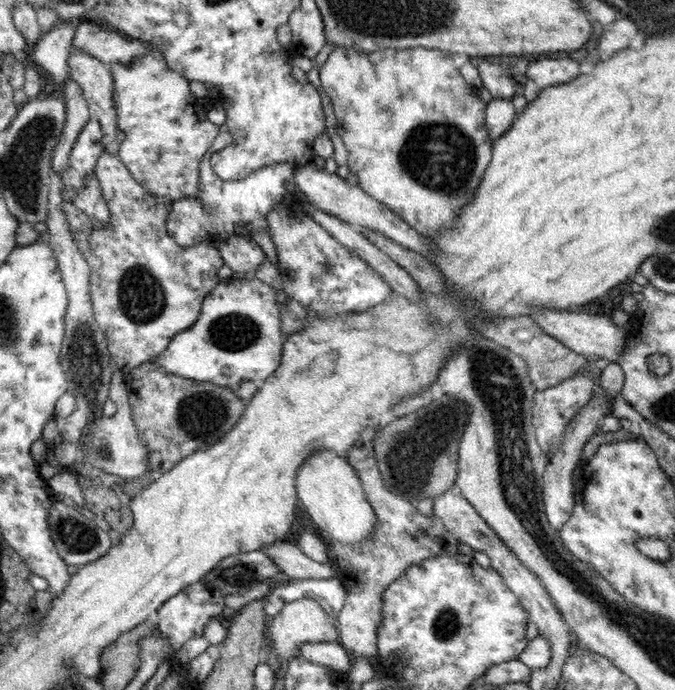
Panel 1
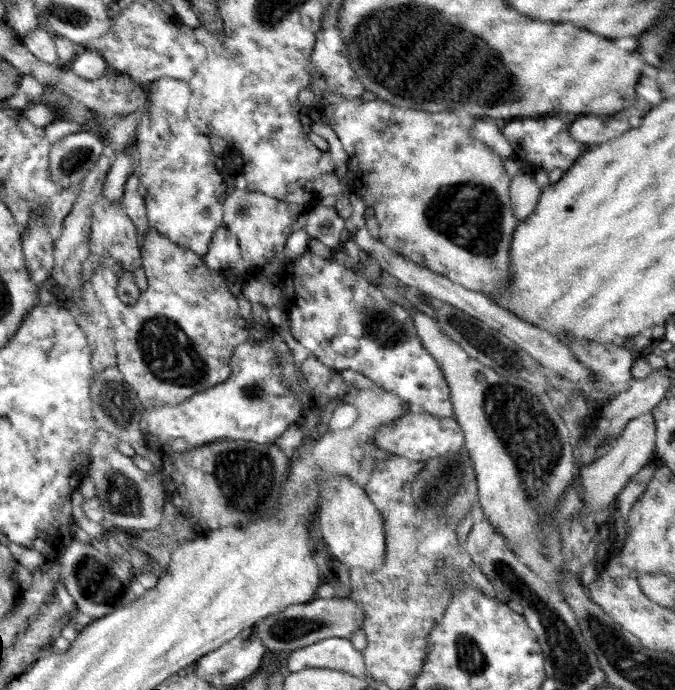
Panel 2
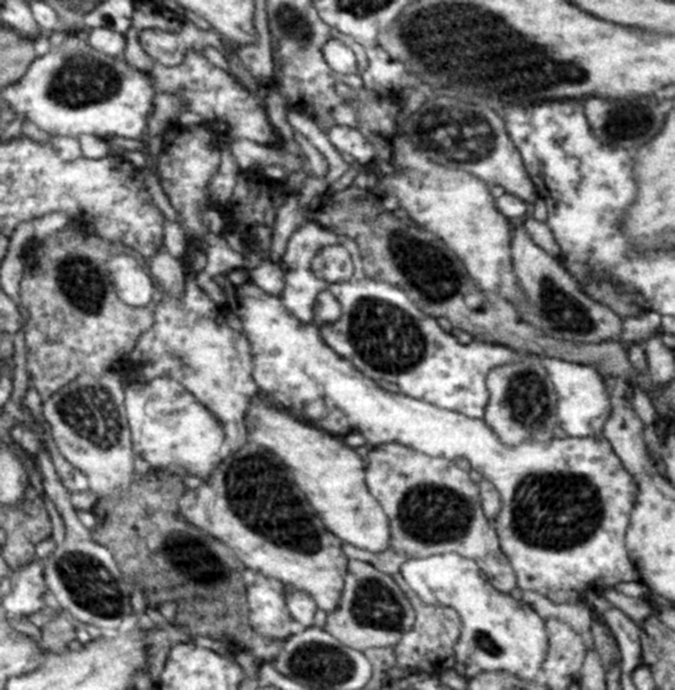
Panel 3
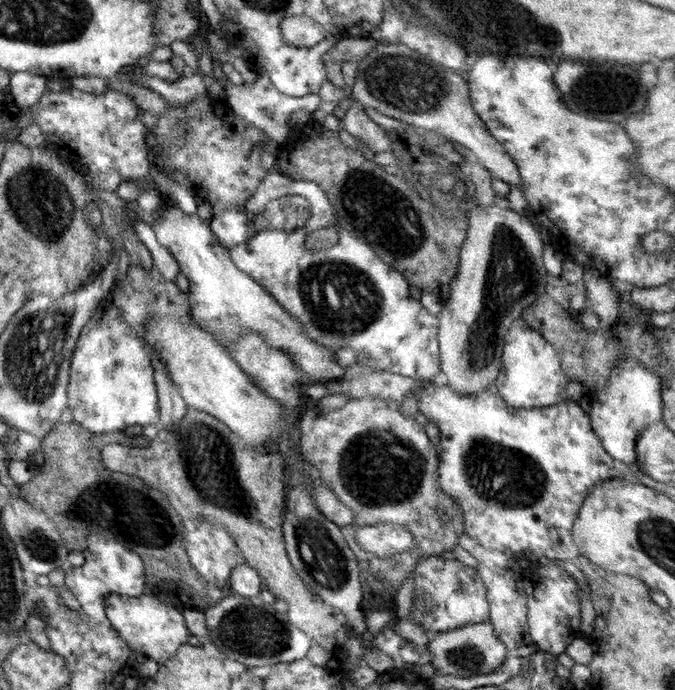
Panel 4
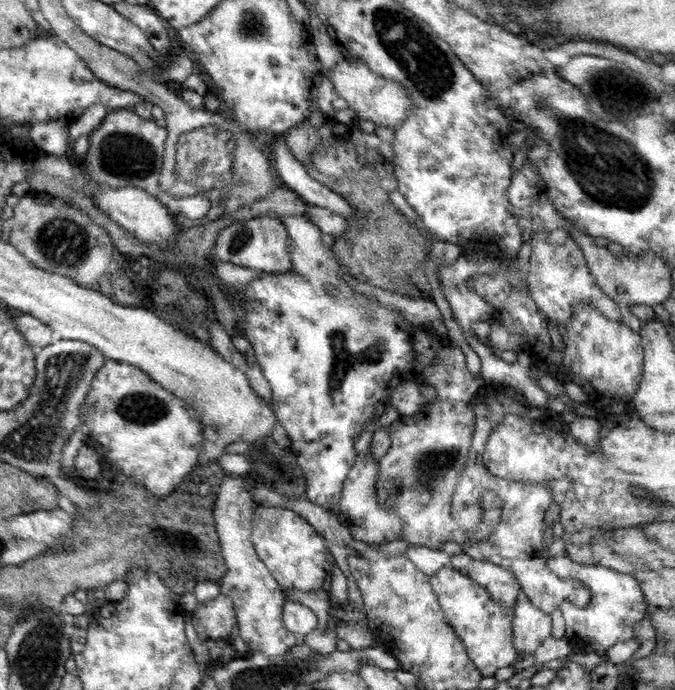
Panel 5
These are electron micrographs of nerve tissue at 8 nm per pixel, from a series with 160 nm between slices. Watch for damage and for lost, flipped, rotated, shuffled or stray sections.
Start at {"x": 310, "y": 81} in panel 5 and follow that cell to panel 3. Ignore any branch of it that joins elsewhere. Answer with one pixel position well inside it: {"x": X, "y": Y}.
{"x": 305, "y": 79}

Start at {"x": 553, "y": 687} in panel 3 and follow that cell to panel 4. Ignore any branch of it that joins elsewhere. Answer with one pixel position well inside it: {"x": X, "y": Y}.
{"x": 508, "y": 609}

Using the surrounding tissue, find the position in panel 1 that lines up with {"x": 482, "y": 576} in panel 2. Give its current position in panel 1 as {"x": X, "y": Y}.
{"x": 459, "y": 534}

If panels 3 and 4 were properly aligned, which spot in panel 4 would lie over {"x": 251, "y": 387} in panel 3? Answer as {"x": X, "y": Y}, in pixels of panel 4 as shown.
{"x": 197, "y": 342}

